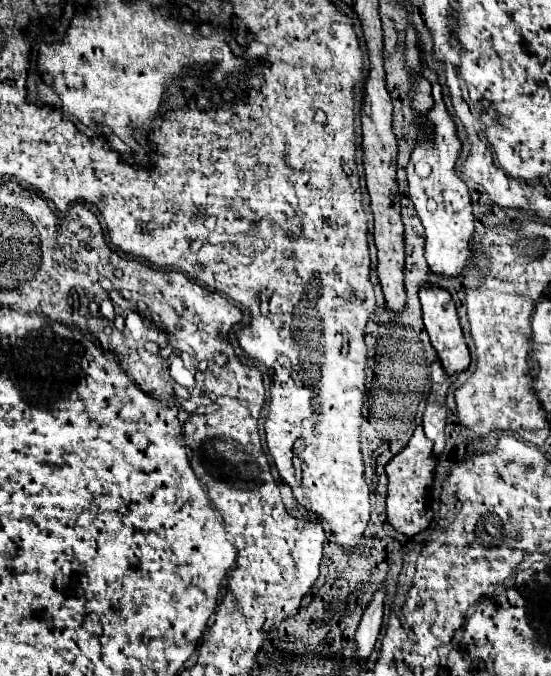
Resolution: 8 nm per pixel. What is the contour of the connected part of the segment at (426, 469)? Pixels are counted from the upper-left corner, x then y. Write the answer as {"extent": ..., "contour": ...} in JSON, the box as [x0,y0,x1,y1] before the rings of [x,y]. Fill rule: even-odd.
{"extent":[386,426,436,538],"contour":[[[422,426],[416,428],[408,446],[386,464],[386,476],[388,476],[386,520],[396,532],[408,538],[426,530],[432,520],[432,510],[428,508],[426,498],[428,498],[430,484],[434,478],[434,468],[436,468],[436,456],[432,456],[432,442],[424,436]]]}

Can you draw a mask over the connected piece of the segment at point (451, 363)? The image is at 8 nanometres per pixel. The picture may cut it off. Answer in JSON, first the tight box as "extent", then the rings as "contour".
{"extent":[420,286,470,376],"contour":[[[430,286],[430,288],[420,290],[420,302],[422,302],[422,310],[424,310],[424,326],[430,334],[430,342],[436,350],[438,360],[442,362],[444,372],[448,372],[448,376],[464,372],[470,364],[470,352],[468,352],[464,336],[462,336],[462,328],[460,328],[460,320],[458,320],[452,296],[442,288]]]}

